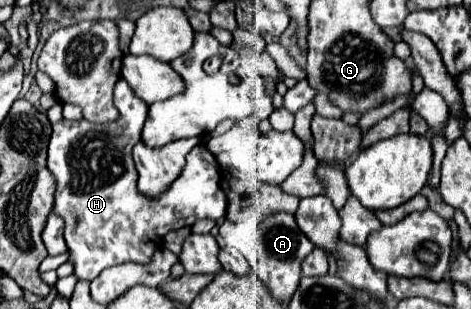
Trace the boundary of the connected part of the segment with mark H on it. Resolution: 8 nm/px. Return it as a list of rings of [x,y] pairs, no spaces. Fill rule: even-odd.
[[[120,78],[114,88],[114,104],[120,110],[118,122],[110,124],[88,124],[82,120],[60,120],[52,124],[52,136],[48,144],[46,168],[56,178],[56,200],[52,212],[64,220],[64,240],[68,246],[68,260],[74,264],[74,274],[78,280],[94,280],[102,268],[122,264],[122,262],[148,262],[152,252],[160,246],[162,236],[170,230],[194,224],[200,218],[218,220],[226,212],[226,194],[220,188],[220,170],[214,154],[206,144],[194,146],[186,156],[186,166],[180,176],[172,182],[166,192],[156,198],[142,196],[136,188],[136,172],[132,162],[132,146],[140,140],[142,124],[148,114],[148,106],[138,98],[138,108],[134,104],[134,92]]]

